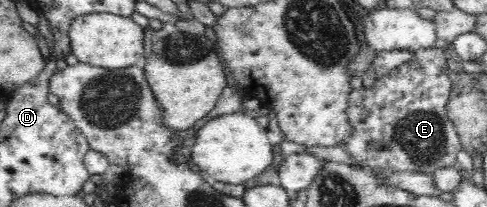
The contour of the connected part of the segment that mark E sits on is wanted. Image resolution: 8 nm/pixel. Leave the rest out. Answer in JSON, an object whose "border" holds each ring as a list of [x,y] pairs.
{"border":[[[437,47],[418,50],[412,54],[412,60],[410,60],[410,62],[404,62],[404,64],[397,66],[388,74],[382,76],[376,75],[374,85],[371,88],[361,87],[352,89],[348,93],[349,103],[347,108],[347,119],[353,129],[352,132],[337,145],[343,148],[359,166],[371,168],[371,170],[375,170],[375,172],[419,172],[420,174],[432,175],[438,168],[453,166],[454,162],[456,162],[456,155],[462,148],[457,130],[447,115],[447,104],[449,96],[451,95],[451,87],[453,86],[452,81],[450,81],[450,78],[446,75],[446,69],[449,69],[446,65],[448,57],[450,56],[446,51]]]}

